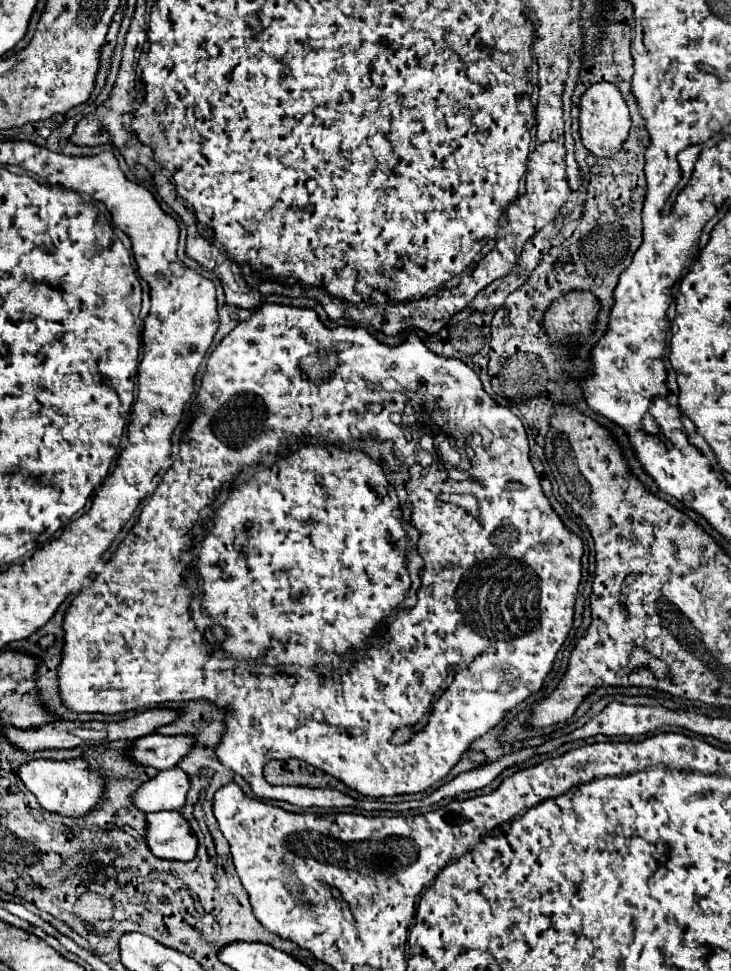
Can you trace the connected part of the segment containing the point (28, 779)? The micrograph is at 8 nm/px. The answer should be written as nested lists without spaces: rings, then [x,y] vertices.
[[[38,758],[38,760],[20,764],[16,770],[18,770],[16,772],[18,778],[38,798],[40,806],[60,816],[70,816],[70,818],[88,816],[100,806],[106,792],[106,778],[100,772],[90,770],[90,764],[86,762],[86,758],[70,758],[70,760]]]

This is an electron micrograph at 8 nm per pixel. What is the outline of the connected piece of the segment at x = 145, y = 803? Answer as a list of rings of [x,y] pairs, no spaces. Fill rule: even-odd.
[[[168,768],[144,782],[134,794],[136,806],[150,814],[160,810],[180,810],[186,804],[190,776],[182,768]]]

